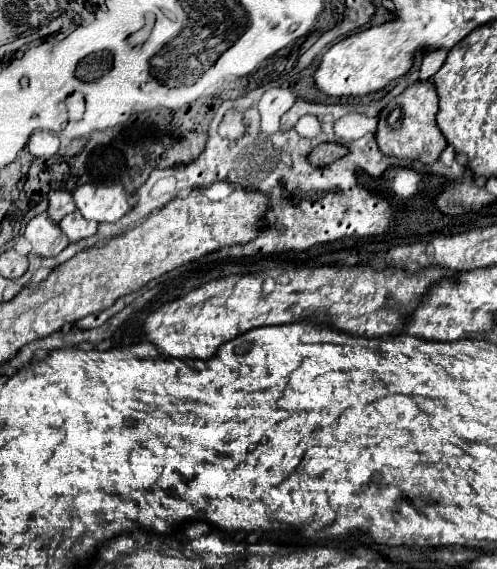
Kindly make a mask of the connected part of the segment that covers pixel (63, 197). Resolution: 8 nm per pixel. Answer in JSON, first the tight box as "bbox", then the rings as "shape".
{"bbox":[49,190,75,222],"shape":[[[51,190],[49,192],[49,216],[59,222],[63,216],[75,212],[75,202],[73,202],[73,196],[71,192],[65,192],[65,190]]]}

